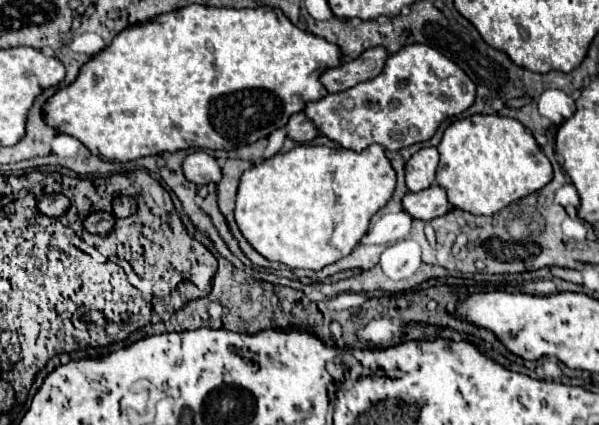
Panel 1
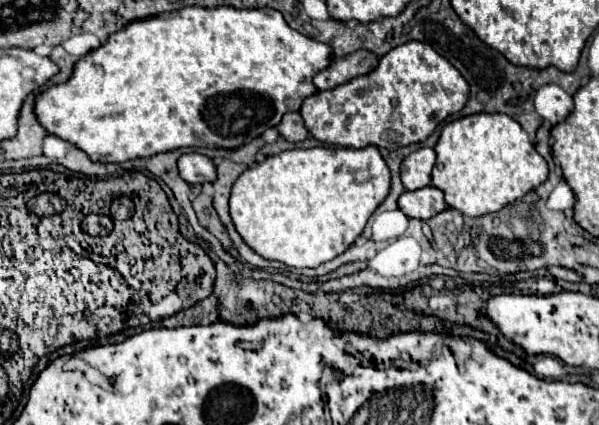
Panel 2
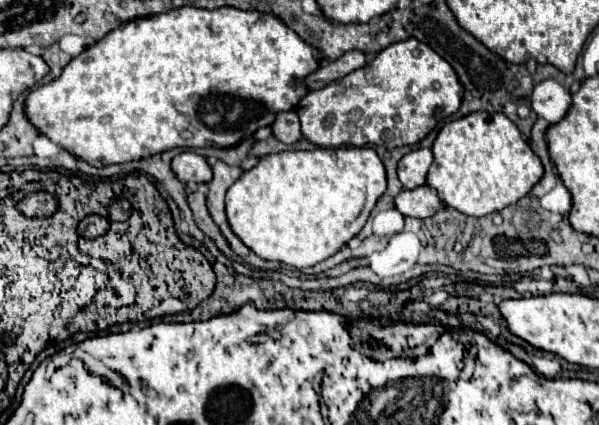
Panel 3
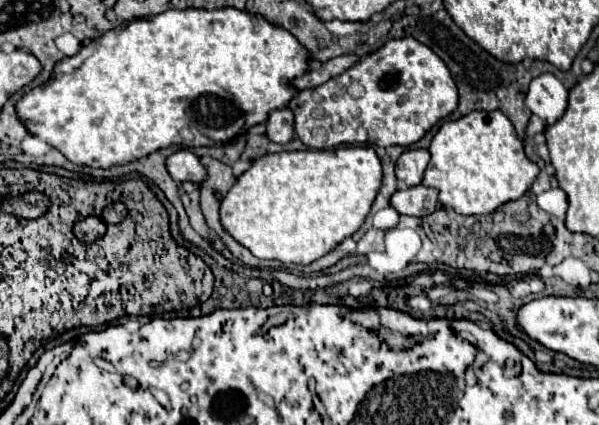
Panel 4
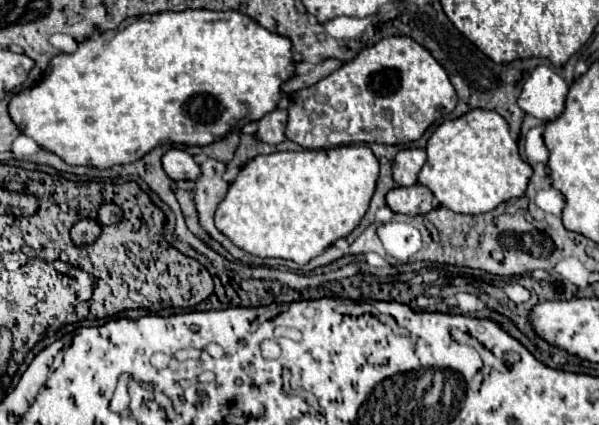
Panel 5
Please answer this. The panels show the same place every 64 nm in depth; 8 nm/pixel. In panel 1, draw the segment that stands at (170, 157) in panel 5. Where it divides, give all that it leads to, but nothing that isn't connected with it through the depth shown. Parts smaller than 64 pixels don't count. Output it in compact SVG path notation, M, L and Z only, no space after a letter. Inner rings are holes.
M192 152L192 154L188 154L184 158L184 162L182 162L182 172L184 172L184 176L190 182L194 182L198 186L208 184L208 182L216 184L222 178L218 162L212 156L208 156L206 152Z

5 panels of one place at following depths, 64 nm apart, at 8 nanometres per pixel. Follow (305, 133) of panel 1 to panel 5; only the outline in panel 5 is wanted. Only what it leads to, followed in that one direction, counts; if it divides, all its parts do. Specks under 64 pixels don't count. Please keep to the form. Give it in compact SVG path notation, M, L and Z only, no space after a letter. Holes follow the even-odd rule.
M272 110L268 112L262 120L258 120L258 132L256 132L256 138L260 142L266 142L266 144L280 144L282 140L286 140L284 136L284 126L286 126L286 110Z

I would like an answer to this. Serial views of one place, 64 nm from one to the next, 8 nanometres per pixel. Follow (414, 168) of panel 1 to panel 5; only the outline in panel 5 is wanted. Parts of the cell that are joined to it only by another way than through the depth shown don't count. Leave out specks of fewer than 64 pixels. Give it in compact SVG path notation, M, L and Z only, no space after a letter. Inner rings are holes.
M420 148L400 150L392 162L392 176L398 186L416 184L416 176L426 162L426 152Z

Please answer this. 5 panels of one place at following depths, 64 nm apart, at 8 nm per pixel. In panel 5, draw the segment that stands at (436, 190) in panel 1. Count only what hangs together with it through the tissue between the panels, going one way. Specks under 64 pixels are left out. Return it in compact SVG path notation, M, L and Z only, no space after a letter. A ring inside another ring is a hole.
M414 184L408 188L396 186L386 194L386 204L390 206L392 212L410 214L410 216L428 214L432 210L432 202L434 202L434 194L422 184Z

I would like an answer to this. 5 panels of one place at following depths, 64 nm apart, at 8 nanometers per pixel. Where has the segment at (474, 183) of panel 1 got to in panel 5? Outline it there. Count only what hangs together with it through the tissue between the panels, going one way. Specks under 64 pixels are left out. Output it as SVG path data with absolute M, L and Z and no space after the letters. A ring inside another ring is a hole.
M470 110L460 118L442 122L426 144L428 160L418 184L432 190L436 200L460 214L482 214L524 194L532 168L520 158L518 142L510 136L506 120L492 110Z

